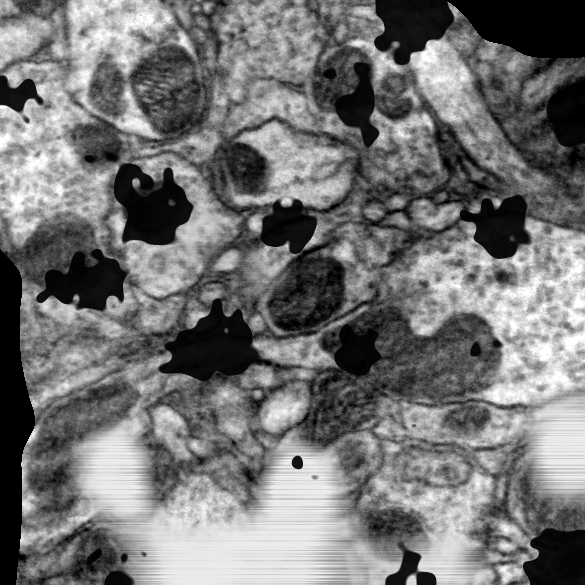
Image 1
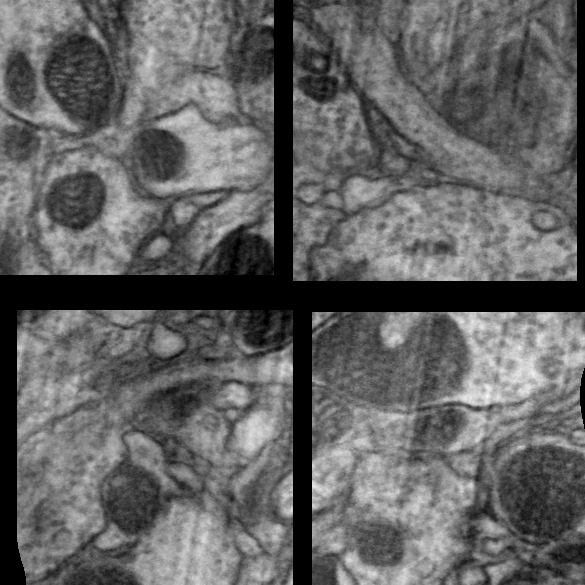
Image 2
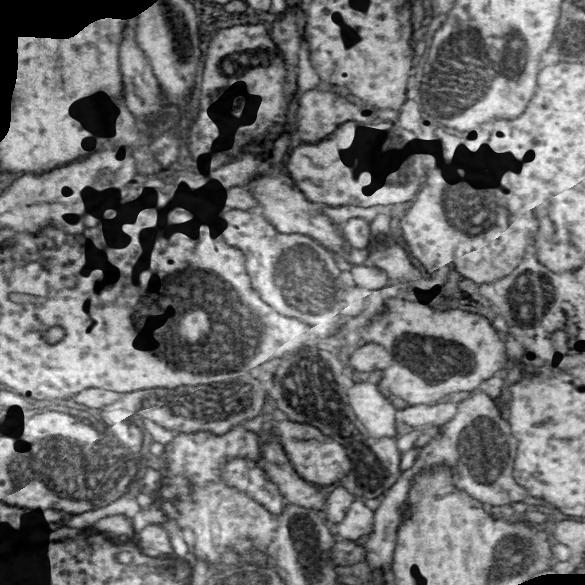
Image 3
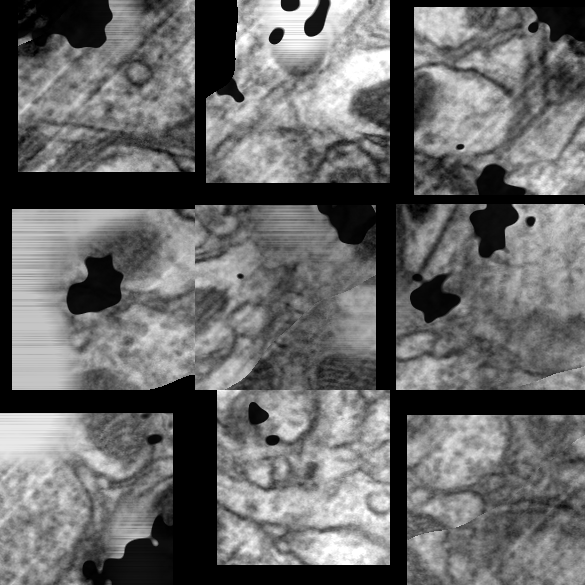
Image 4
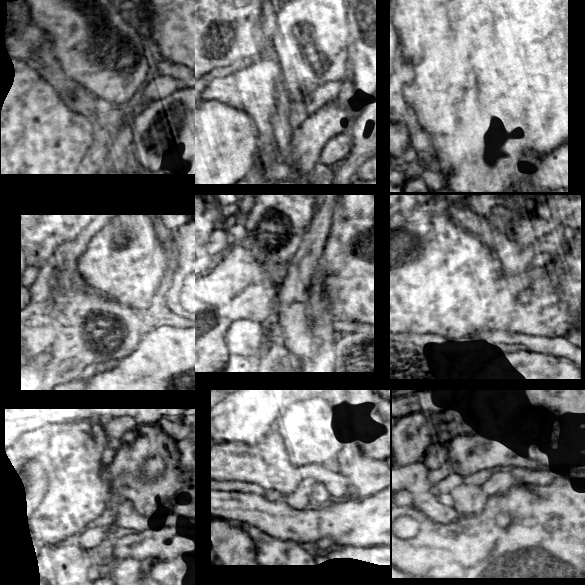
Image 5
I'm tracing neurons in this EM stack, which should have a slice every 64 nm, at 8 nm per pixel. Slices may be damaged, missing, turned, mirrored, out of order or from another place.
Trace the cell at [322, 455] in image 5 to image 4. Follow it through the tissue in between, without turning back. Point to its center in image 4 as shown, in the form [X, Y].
[285, 413]

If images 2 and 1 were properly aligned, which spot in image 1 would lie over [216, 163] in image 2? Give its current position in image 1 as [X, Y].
[295, 181]

